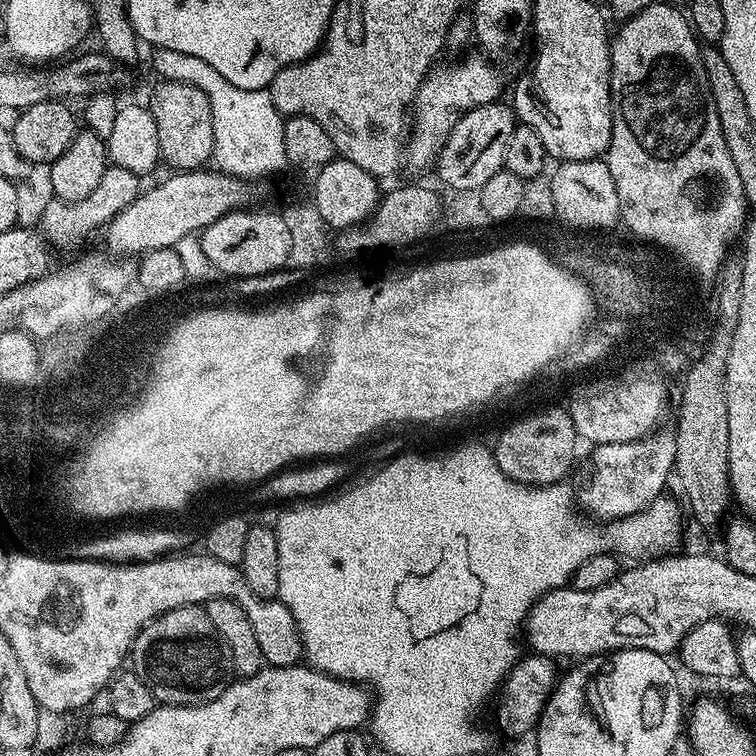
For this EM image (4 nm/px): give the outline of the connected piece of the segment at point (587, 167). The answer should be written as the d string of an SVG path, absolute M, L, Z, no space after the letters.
M603 159L565 160L555 165L552 175L553 210L557 217L564 219L572 228L612 228L621 223L618 206L618 189L614 187L614 178Z

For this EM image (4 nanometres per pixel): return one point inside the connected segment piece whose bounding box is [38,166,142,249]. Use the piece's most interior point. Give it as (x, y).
(63, 224)

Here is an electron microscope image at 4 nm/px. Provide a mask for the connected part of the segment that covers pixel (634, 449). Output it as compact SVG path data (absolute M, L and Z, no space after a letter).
M661 427L654 438L598 444L591 451L592 465L588 468L588 477L581 482L580 489L575 489L574 496L579 507L596 522L621 520L648 508L655 500L661 499L663 492L660 491L674 476L675 434L671 427Z

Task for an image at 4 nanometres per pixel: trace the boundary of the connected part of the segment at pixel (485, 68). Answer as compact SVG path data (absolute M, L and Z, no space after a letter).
M465 55L461 64L444 64L433 67L416 91L410 109L410 135L404 145L403 163L412 172L424 172L433 167L450 130L472 108L495 104L501 99L504 80L491 59L483 55Z

